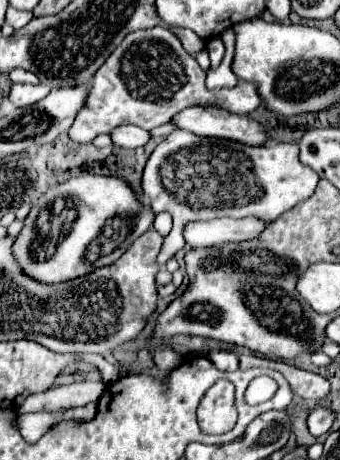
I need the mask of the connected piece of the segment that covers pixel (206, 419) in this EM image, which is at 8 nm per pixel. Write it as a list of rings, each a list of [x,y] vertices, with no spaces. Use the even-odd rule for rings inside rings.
[[[217,383],[211,387],[197,408],[197,421],[205,434],[223,434],[237,421],[235,387],[231,383]]]

